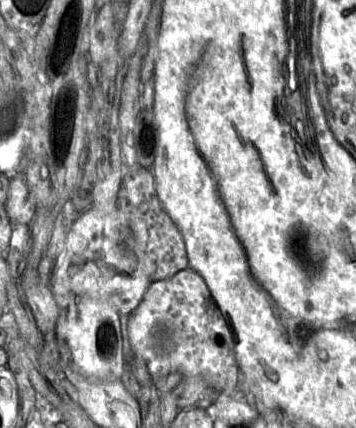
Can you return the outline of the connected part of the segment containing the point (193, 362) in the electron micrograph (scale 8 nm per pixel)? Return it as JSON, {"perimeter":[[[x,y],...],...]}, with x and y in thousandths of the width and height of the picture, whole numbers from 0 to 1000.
{"perimeter":[[[528,624],[489,645],[424,659],[399,701],[360,736],[360,785],[430,886],[480,869],[567,881],[618,921],[669,911],[671,853],[660,792],[562,640]]]}

